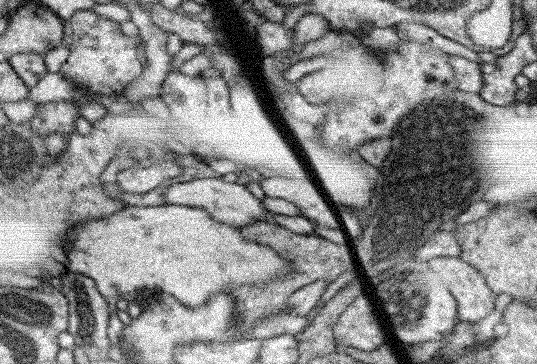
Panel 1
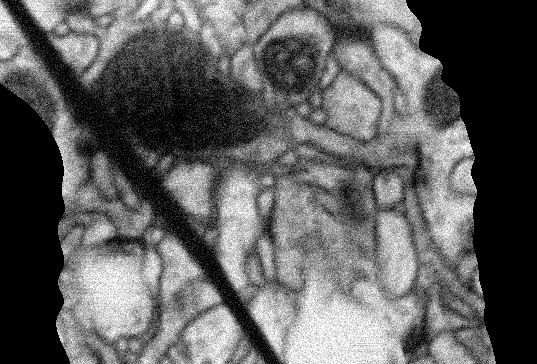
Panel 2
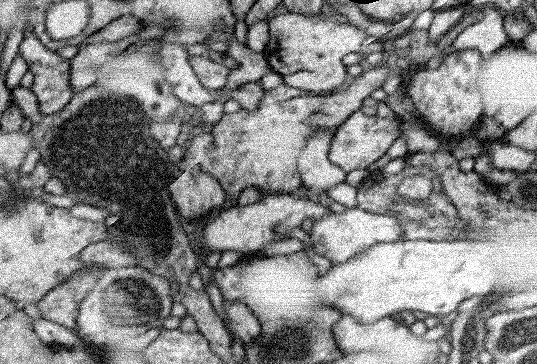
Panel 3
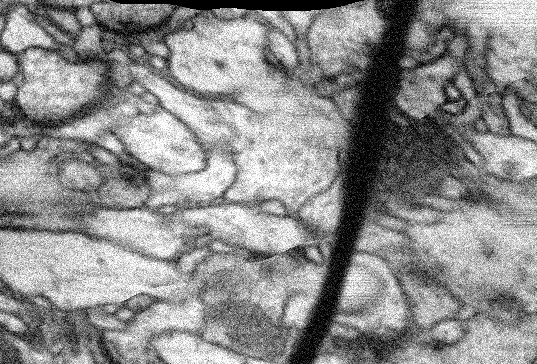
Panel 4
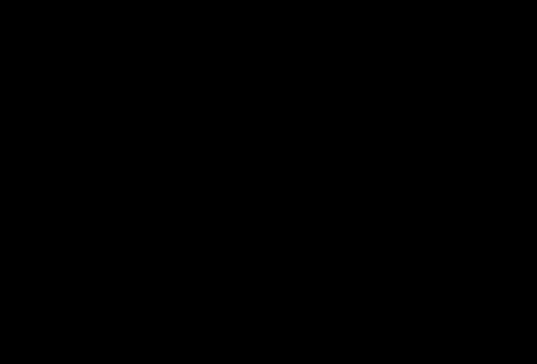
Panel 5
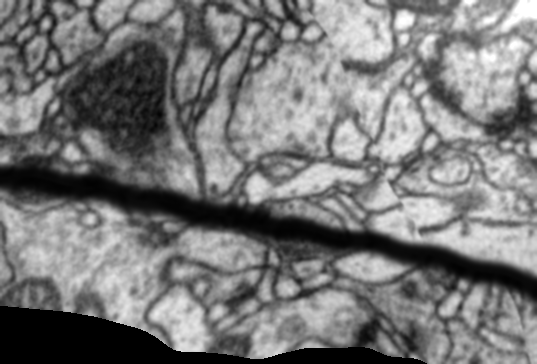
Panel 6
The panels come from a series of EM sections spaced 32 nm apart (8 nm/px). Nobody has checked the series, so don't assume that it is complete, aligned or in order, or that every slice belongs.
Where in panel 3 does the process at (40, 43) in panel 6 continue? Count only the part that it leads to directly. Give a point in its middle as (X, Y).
(11, 117)

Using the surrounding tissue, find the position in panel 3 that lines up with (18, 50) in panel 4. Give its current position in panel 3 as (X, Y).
(487, 51)

